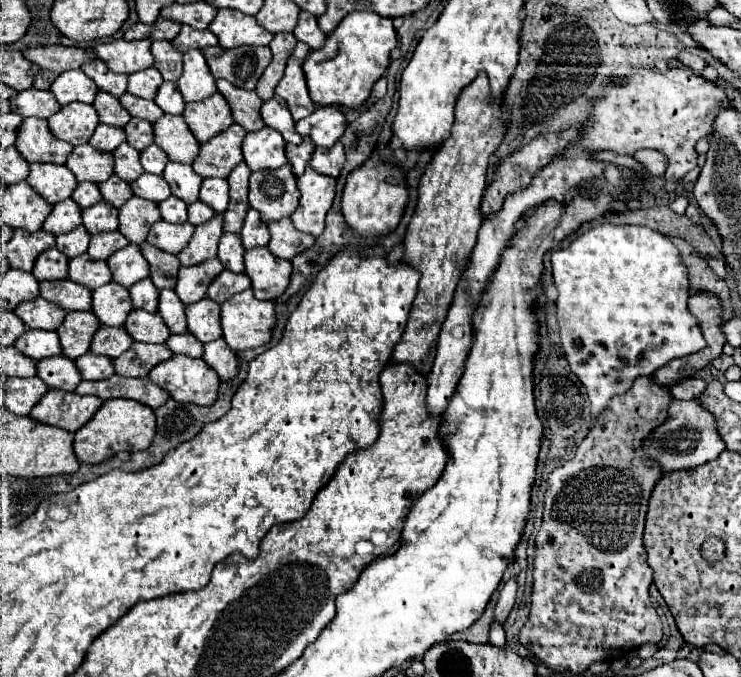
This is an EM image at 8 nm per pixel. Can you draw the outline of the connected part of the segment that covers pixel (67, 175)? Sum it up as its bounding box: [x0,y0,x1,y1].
[27,163,77,203]

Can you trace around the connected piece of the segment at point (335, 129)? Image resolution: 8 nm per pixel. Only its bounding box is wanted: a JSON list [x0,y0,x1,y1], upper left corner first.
[297,107,345,147]

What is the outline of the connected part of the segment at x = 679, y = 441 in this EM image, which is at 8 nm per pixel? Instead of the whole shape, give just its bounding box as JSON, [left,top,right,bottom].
[643,399,725,473]

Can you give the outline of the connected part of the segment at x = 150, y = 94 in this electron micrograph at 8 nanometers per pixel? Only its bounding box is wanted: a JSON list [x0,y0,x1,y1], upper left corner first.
[127,67,163,99]

